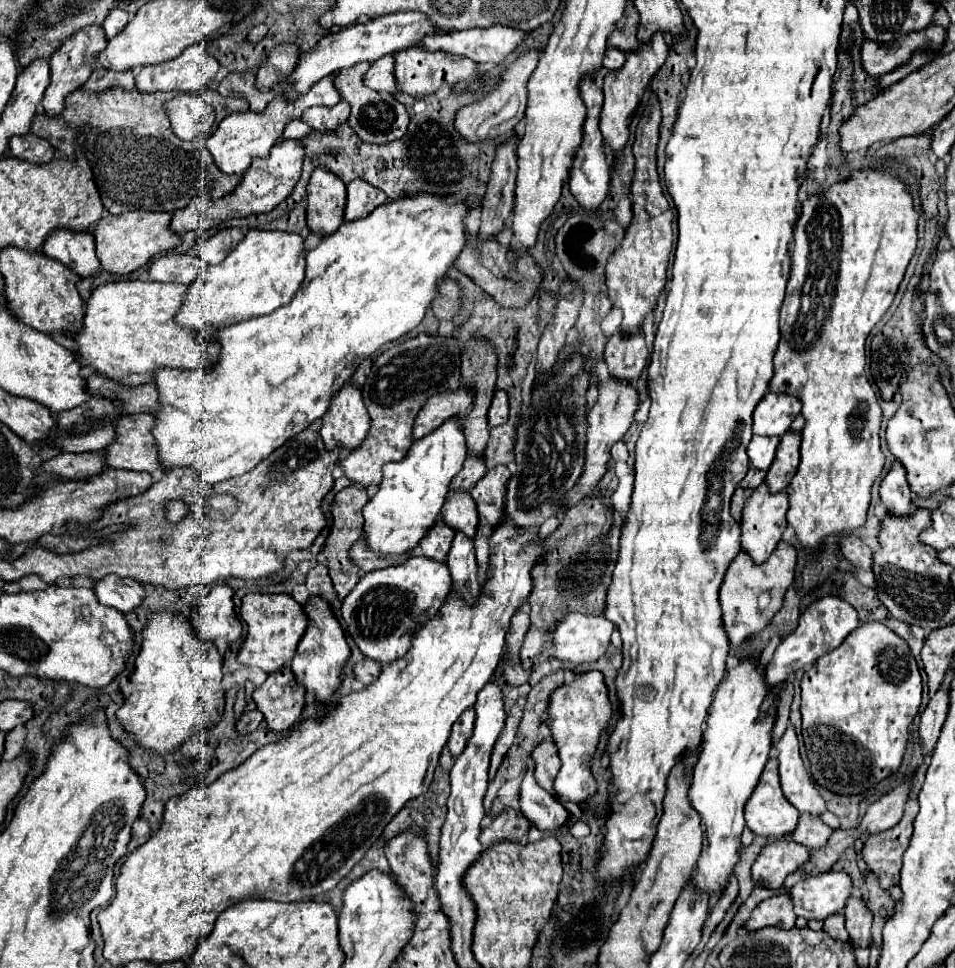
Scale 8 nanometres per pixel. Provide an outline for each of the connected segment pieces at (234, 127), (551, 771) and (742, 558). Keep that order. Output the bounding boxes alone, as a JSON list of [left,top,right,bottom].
[[207,73,341,175],[531,737,561,793],[719,541,797,651]]

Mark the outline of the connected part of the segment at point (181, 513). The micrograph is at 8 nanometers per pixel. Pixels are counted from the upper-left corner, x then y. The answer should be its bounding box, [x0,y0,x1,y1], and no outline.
[169,501,187,521]

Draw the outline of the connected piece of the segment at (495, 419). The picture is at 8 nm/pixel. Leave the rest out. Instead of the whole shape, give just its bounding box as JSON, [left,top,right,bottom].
[489,389,509,427]

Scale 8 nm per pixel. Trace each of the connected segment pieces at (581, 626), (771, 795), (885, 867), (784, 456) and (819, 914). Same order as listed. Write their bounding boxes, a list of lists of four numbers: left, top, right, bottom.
[[549,613,613,665],[745,759,799,837],[863,801,919,889],[765,431,801,493],[789,871,853,921]]

